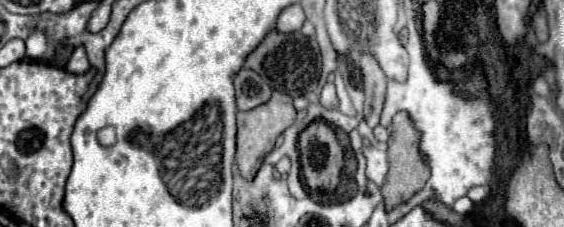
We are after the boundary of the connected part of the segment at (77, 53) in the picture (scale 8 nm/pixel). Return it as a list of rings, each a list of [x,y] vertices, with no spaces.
[[[78,45],[74,49],[74,53],[70,55],[68,63],[66,63],[66,69],[74,75],[84,75],[88,69],[90,69],[90,63],[88,63],[88,57],[86,57],[86,49],[84,45]]]

